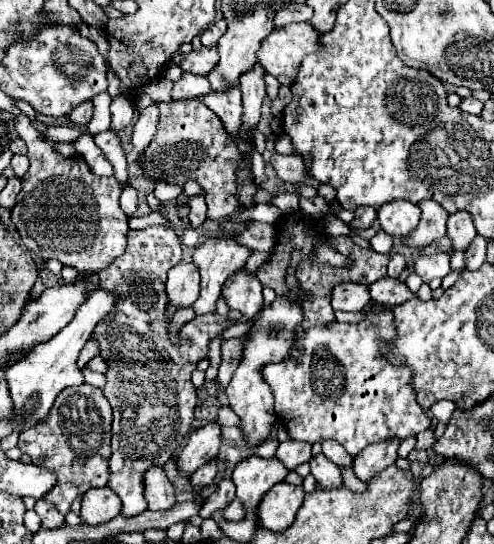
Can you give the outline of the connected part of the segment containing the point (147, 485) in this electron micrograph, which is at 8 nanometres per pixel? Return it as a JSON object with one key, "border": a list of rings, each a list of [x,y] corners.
{"border":[[[154,465],[146,471],[144,477],[144,497],[148,503],[150,511],[160,511],[160,509],[170,509],[176,503],[174,495],[174,485],[168,481],[164,475],[162,467]]]}

